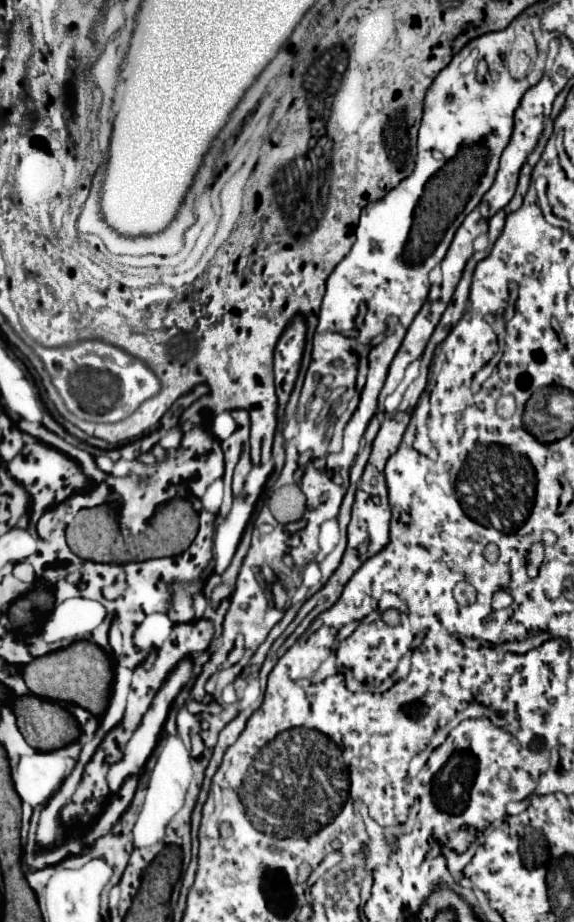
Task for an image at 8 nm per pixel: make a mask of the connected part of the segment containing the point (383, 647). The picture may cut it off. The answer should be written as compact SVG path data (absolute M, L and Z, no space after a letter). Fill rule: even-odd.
M381 619L369 624L360 624L353 631L353 635L343 640L337 648L335 652L337 665L343 669L351 669L353 677L363 685L383 683L397 669L397 663L401 658L412 648L413 633L411 629L407 629L407 619L403 621L397 627L385 625Z

